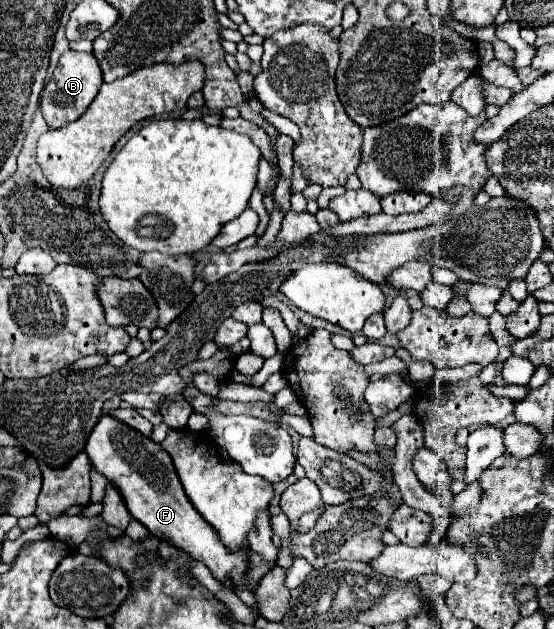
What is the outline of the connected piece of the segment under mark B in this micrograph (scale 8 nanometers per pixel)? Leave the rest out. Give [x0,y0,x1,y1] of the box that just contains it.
[41,49,103,129]

